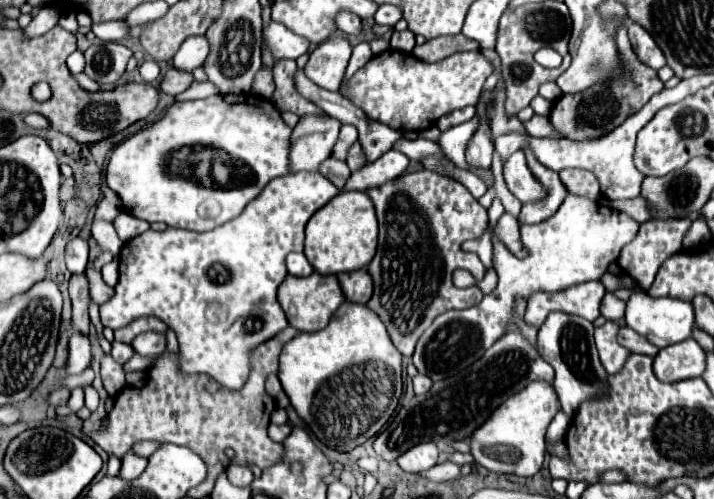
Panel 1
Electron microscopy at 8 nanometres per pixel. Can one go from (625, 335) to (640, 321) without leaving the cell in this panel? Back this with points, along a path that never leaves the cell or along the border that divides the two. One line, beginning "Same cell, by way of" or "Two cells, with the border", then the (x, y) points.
Two cells, with the border (627, 325), (659, 349)

